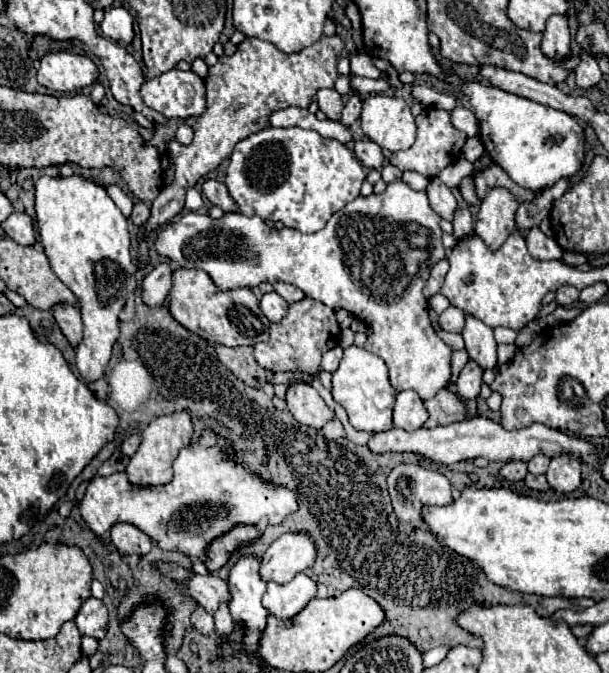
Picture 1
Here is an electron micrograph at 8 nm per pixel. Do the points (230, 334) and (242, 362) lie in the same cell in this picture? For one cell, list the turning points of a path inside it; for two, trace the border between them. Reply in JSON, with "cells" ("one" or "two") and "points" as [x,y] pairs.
{"cells":"two","points":[[214,345],[223,345],[231,348],[236,348],[237,346],[254,347]]}

